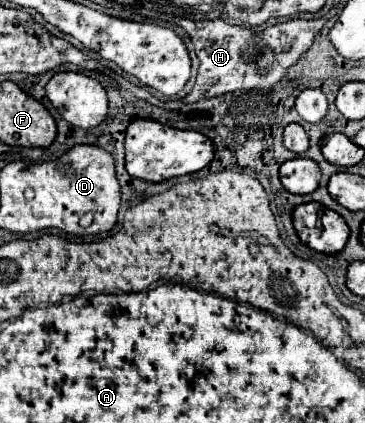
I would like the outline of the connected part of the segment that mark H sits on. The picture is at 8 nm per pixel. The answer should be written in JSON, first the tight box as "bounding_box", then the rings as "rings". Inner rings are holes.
{"bounding_box":[182,17,328,103],"rings":[[[328,17],[304,21],[304,19],[290,19],[280,25],[266,27],[262,33],[256,33],[246,27],[228,25],[222,19],[216,21],[184,21],[184,31],[190,35],[196,55],[200,59],[196,85],[182,101],[196,103],[200,99],[214,99],[238,89],[252,89],[252,87],[272,87],[280,83],[288,69],[312,47],[314,37],[320,33]]]}

